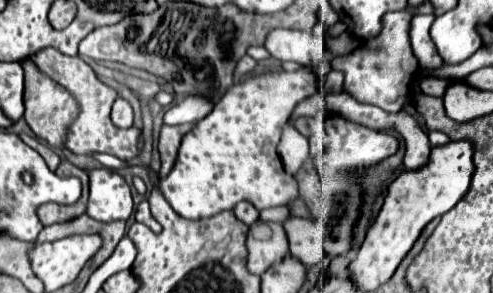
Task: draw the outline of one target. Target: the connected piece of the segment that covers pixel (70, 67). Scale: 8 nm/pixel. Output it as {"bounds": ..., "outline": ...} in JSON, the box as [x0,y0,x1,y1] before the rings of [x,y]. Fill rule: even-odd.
{"bounds":[32,48,140,160],"outline":[[[44,48],[42,52],[36,52],[32,62],[38,66],[38,70],[42,74],[52,78],[62,88],[66,88],[76,98],[76,102],[80,106],[78,116],[68,126],[68,134],[66,134],[66,142],[64,142],[66,150],[70,150],[74,154],[80,154],[80,156],[92,156],[94,152],[106,152],[106,154],[112,154],[112,156],[116,156],[120,160],[132,160],[132,158],[138,156],[140,130],[138,128],[120,130],[120,128],[116,128],[112,124],[110,108],[112,108],[114,100],[118,98],[118,92],[114,88],[102,84],[96,78],[94,70],[82,58],[79,56],[64,56],[60,52]]]}

